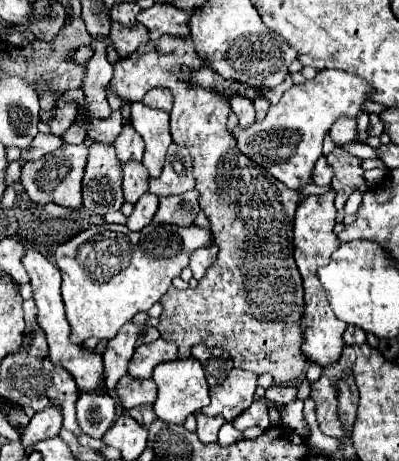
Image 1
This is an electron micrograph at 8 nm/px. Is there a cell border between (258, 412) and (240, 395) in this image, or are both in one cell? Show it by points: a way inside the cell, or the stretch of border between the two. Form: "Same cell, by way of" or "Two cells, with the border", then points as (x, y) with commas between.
Two cells, with the border (231, 422), (234, 418), (237, 418), (242, 412), (244, 412), (246, 408), (249, 408), (256, 398)

